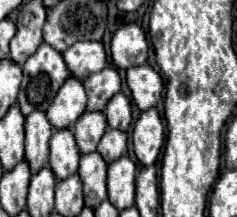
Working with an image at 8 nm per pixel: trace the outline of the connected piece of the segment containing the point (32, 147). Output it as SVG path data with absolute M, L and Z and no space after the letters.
M34 109L26 117L26 159L32 173L42 169L48 163L48 141L52 135L52 125L46 117L46 111Z

